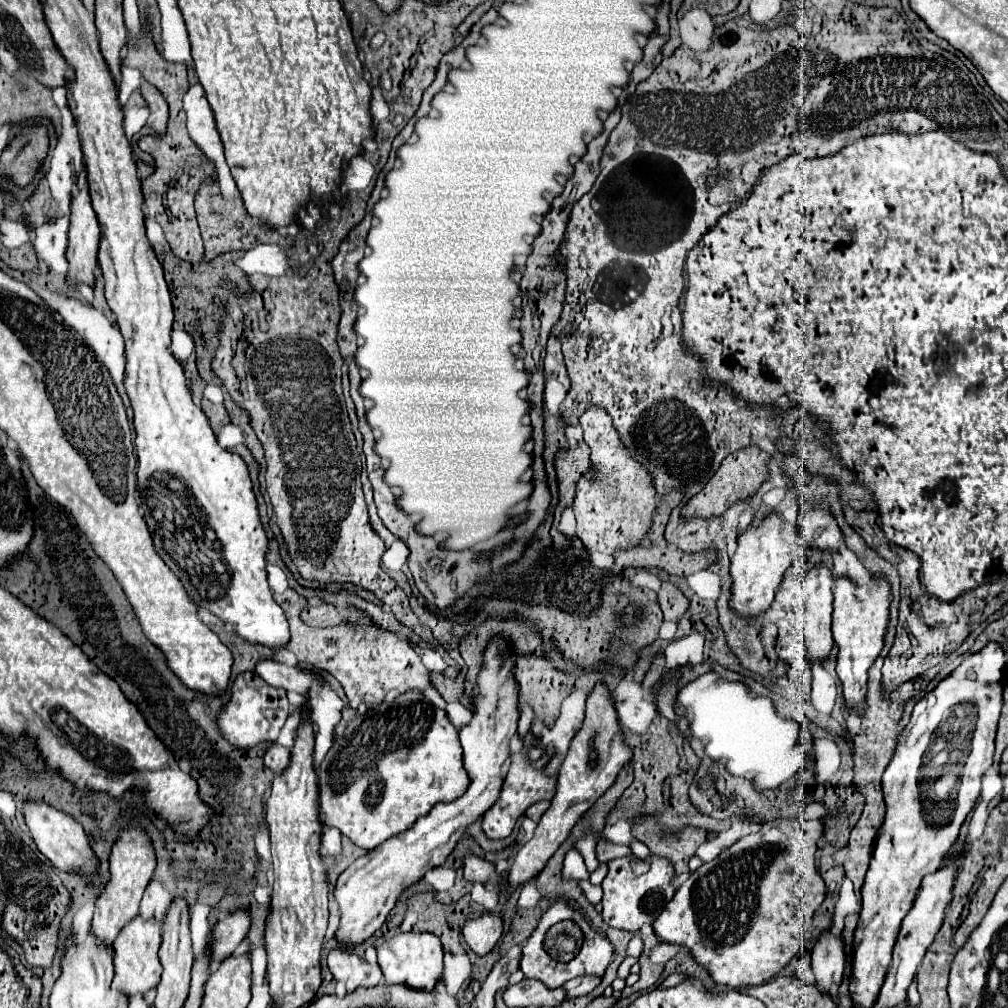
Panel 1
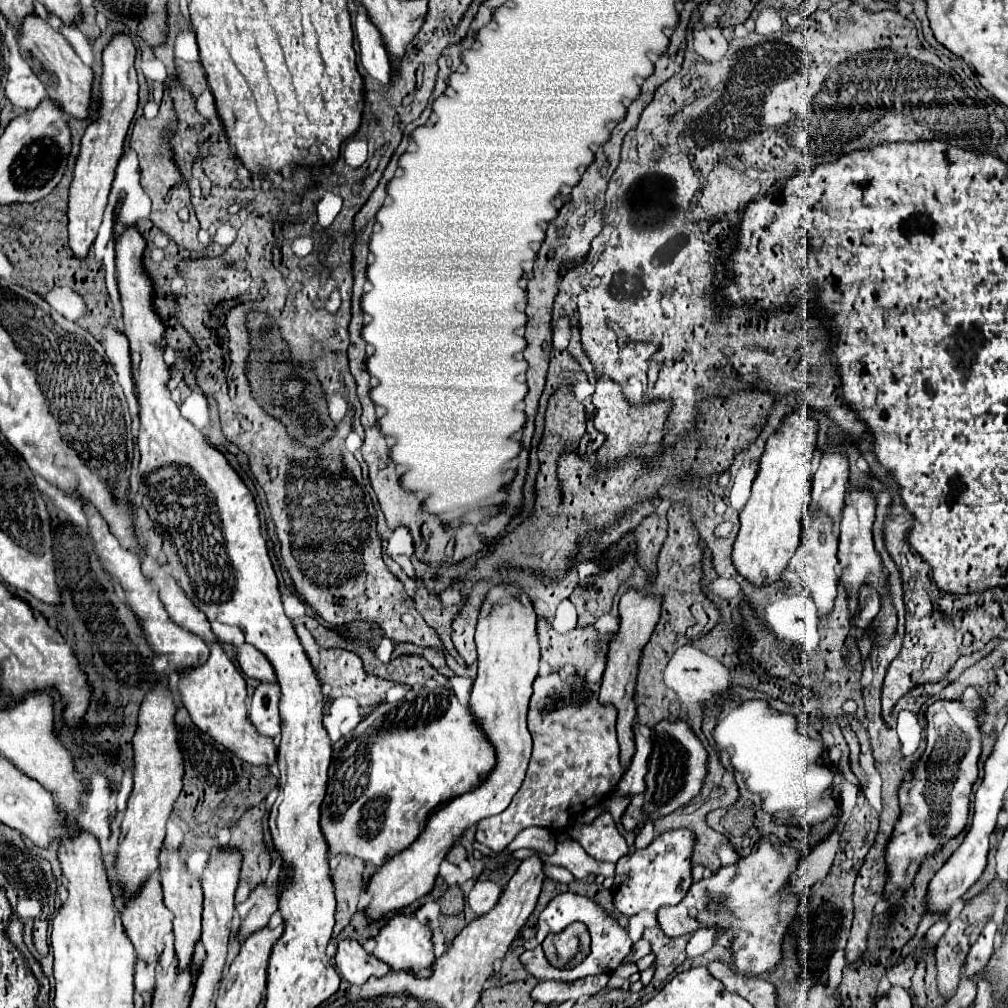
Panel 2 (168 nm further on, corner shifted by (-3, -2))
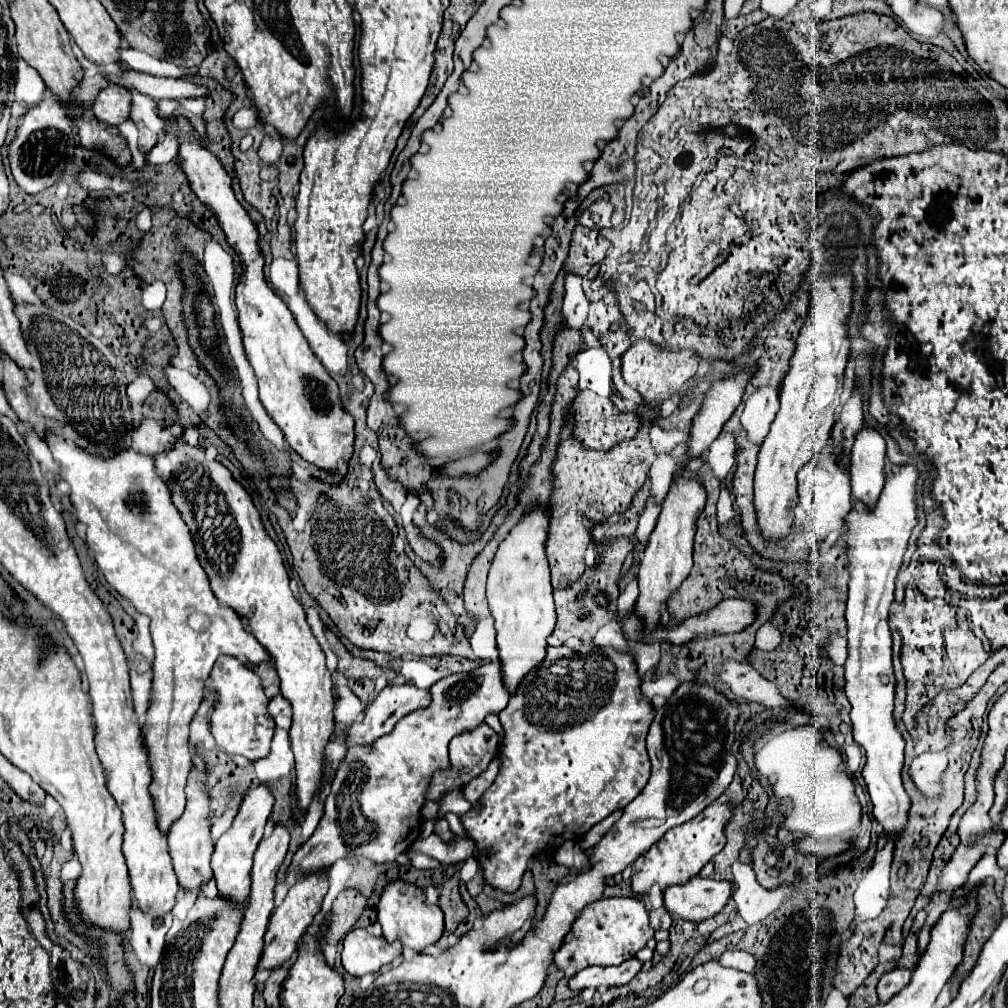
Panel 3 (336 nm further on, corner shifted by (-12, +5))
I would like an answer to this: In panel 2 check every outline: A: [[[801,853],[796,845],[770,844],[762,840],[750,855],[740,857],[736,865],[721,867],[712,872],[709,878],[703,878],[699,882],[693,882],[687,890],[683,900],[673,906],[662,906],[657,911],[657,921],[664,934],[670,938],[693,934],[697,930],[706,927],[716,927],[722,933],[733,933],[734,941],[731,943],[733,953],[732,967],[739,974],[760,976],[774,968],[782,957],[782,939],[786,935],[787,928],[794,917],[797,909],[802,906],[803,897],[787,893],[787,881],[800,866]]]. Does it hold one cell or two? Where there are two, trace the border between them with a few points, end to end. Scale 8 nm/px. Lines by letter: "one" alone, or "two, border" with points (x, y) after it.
A: one

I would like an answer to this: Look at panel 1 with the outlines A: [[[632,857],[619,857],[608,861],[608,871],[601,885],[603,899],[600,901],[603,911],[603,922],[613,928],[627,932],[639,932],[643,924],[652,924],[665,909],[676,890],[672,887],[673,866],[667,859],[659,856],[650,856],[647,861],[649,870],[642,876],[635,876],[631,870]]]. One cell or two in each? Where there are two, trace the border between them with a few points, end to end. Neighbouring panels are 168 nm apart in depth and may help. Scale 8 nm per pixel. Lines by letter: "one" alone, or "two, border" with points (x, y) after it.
A: one

